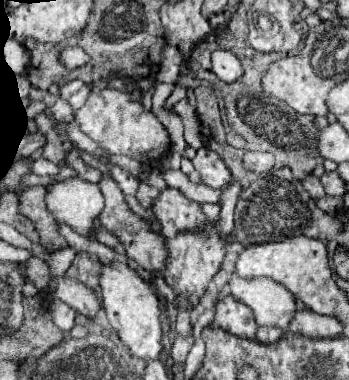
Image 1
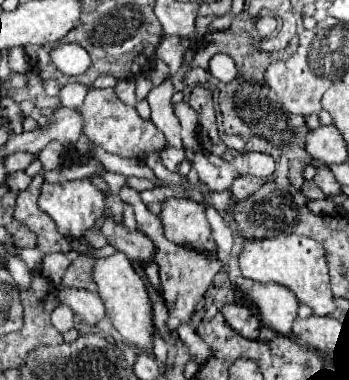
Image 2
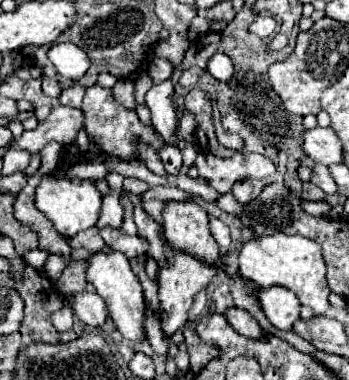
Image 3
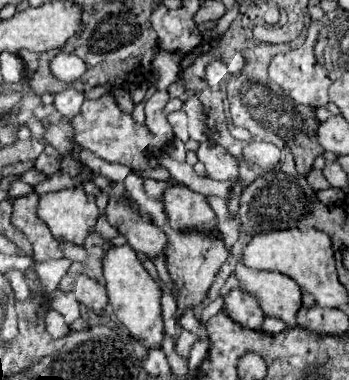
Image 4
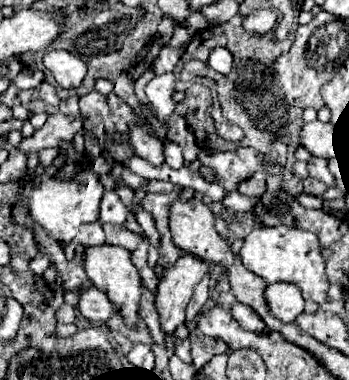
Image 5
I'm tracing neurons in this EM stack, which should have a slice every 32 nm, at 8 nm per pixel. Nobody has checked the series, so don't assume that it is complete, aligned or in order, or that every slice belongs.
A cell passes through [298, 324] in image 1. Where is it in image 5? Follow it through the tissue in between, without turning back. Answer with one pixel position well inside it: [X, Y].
[330, 330]

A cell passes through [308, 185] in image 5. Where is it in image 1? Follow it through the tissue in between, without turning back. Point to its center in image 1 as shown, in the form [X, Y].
[312, 184]

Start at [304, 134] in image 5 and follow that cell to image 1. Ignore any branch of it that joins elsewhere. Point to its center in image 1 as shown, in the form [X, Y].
[335, 144]

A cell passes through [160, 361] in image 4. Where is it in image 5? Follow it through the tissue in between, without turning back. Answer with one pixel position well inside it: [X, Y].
[143, 358]

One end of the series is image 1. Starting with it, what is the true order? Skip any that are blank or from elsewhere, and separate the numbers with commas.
1, 4, 2, 3, 5

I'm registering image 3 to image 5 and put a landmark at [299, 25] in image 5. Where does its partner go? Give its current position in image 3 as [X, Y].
[297, 31]

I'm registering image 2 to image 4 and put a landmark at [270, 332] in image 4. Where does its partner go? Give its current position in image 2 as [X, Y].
[265, 341]

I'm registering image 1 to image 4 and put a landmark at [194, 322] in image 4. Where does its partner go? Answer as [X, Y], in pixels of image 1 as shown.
[189, 331]

